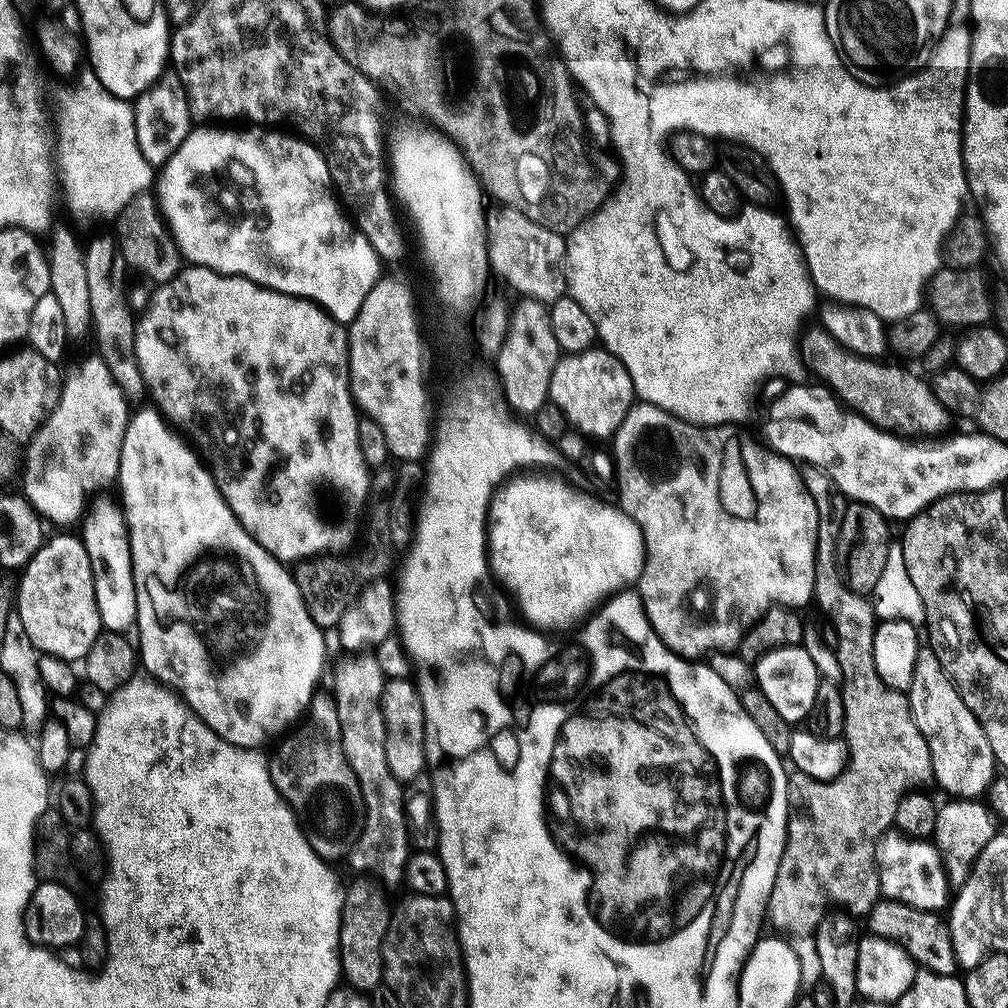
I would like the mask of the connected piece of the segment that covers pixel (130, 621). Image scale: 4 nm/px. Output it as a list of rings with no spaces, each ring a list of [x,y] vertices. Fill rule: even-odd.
[[[97,495],[82,517],[82,539],[94,574],[94,594],[100,611],[100,623],[109,631],[127,633],[136,622],[136,583],[132,569],[132,546],[123,507],[115,499]]]

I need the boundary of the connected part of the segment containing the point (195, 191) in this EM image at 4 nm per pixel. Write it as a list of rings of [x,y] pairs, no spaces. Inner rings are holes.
[[[196,126],[188,133],[188,137],[174,150],[174,154],[159,169],[158,179],[154,184],[154,195],[160,205],[160,210],[164,218],[164,223],[168,225],[168,231],[176,240],[176,245],[180,247],[180,255],[189,265],[209,268],[215,272],[220,272],[223,276],[245,276],[248,280],[253,280],[256,284],[261,284],[264,288],[273,288],[275,292],[285,292],[291,296],[302,296],[308,300],[315,300],[321,307],[327,309],[329,313],[340,324],[345,326],[352,323],[352,320],[362,310],[362,301],[366,299],[366,294],[381,279],[382,261],[374,246],[362,234],[360,229],[350,219],[349,213],[342,207],[337,193],[332,187],[330,170],[324,155],[316,149],[314,144],[308,143],[307,139],[296,134],[289,134],[284,130],[269,130],[264,126],[248,126],[245,132],[235,132],[232,126]]]

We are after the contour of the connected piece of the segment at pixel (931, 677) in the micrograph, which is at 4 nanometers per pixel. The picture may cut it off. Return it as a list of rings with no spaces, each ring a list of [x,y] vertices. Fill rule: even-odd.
[[[931,646],[918,650],[918,658],[914,658],[914,678],[906,695],[914,722],[918,730],[922,730],[922,738],[926,738],[930,750],[935,783],[940,783],[952,796],[983,797],[997,775],[996,759],[978,718],[974,718],[970,706],[962,702],[956,683],[946,674]]]

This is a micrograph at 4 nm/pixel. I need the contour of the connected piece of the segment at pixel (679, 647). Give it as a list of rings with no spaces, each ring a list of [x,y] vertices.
[[[643,402],[633,403],[626,418],[622,418],[616,435],[610,440],[610,451],[614,457],[614,485],[616,484],[617,490],[620,491],[619,507],[634,517],[637,526],[644,532],[644,569],[638,581],[644,613],[647,614],[650,626],[656,631],[660,641],[671,652],[677,652],[685,658],[704,658],[714,652],[735,649],[741,638],[759,622],[762,614],[766,614],[766,610],[777,606],[801,606],[800,604],[808,603],[811,605],[814,600],[812,591],[814,590],[816,539],[818,538],[818,506],[814,506],[814,498],[810,498],[806,490],[801,469],[791,460],[782,462],[782,484],[778,482],[778,486],[770,486],[770,494],[766,490],[762,494],[760,468],[756,468],[750,462],[750,472],[756,482],[756,520],[744,522],[740,518],[724,518],[724,502],[720,496],[720,474],[706,474],[706,442],[708,438],[704,438],[701,425],[688,424],[658,406]]]

